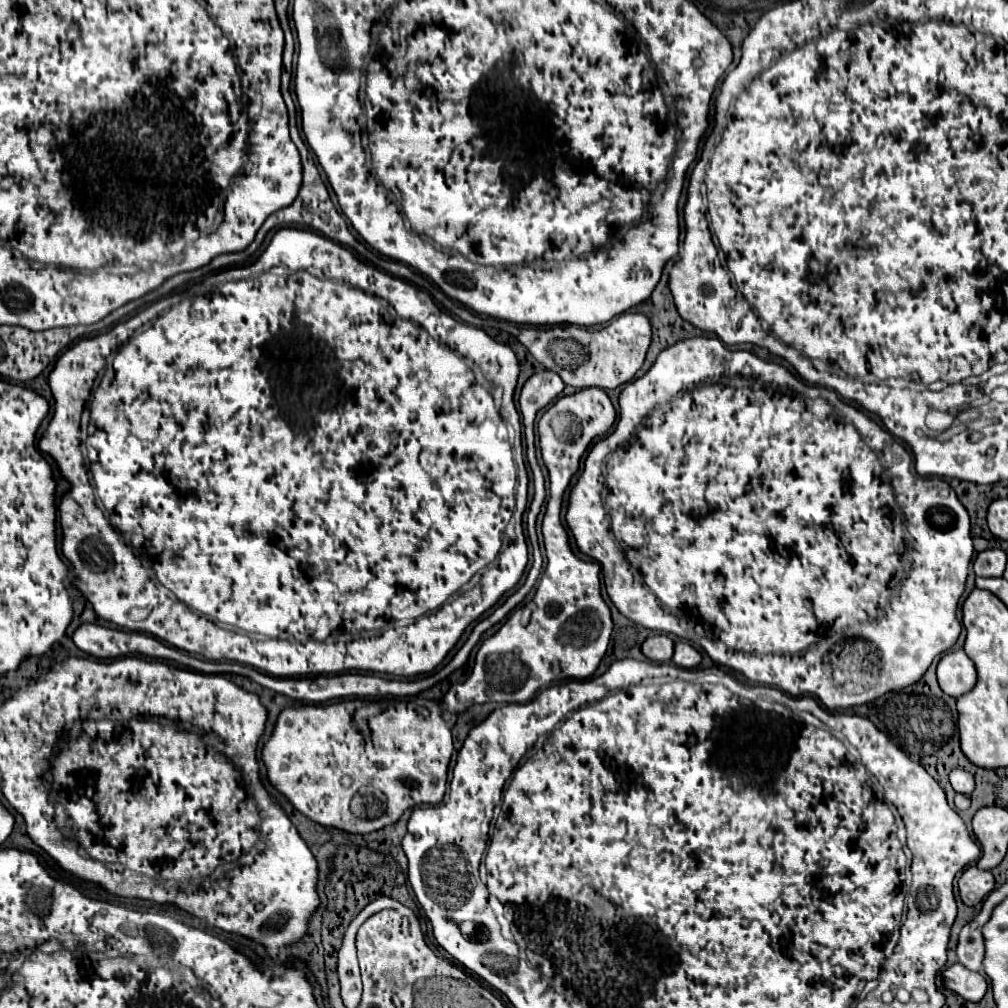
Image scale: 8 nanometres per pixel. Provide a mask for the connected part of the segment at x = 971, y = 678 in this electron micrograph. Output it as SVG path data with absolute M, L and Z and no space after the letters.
M963 649L949 651L937 665L939 687L945 695L959 697L975 685L975 665Z

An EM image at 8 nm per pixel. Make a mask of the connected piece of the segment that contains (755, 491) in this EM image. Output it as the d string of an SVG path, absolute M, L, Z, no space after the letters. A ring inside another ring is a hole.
M693 337L693 339L679 339L679 341L677 341L677 343L673 343L673 345L671 345L671 347L667 347L667 349L663 349L663 351L661 351L661 353L659 353L659 355L657 355L657 359L655 359L655 363L653 363L653 365L651 365L651 369L649 369L649 371L647 371L647 373L645 373L645 375L643 375L643 377L639 377L639 379L635 379L635 381L631 381L631 383L627 383L627 385L625 385L625 389L623 389L623 391L621 391L621 395L619 395L619 421L617 421L617 425L615 425L615 429L613 429L613 431L611 431L611 433L609 433L609 435L605 435L605 437L601 437L601 439L599 439L599 441L597 441L597 443L595 443L595 445L593 445L593 447L591 447L591 451L589 451L589 455L587 455L587 459L585 459L585 469L583 469L583 473L581 473L581 475L579 475L579 479L577 479L577 483L575 483L575 485L573 485L573 487L571 487L571 493L569 493L569 505L567 505L567 513L565 513L565 521L567 521L567 525L569 525L569 531L571 531L571 533L573 533L573 537L575 537L575 545L577 545L577 549L579 549L579 551L581 551L581 553L583 553L583 555L587 555L587 557L591 557L591 559L593 559L593 561L597 561L597 563L599 563L599 565L601 565L601 569L603 569L603 581L605 581L605 587L607 587L607 595L609 595L609 599L611 599L611 601L613 601L613 605L615 605L615 607L617 607L617 609L619 609L619 611L621 611L621 613L623 613L623 615L625 615L625 617L627 617L627 619L631 619L631 621L633 621L633 623L637 623L637 625L643 625L643 627L647 627L647 629L653 629L653 631L663 631L663 633L673 633L673 635L677 635L677 637L681 637L681 639L685 639L685 641L691 641L691 643L695 643L695 645L699 645L699 647L701 647L701 649L705 649L705 653L707 653L707 655L709 655L709 657L711 657L711 659L713 659L713 661L715 661L715 663L719 663L719 665L725 665L725 667L729 667L729 669L733 669L733 671L737 671L737 673L741 673L741 675L743 675L743 677L745 677L745 679L747 679L747 681L751 681L751 683L757 683L757 685L771 685L771 687L777 687L777 689L781 689L781 691L785 691L785 693L789 693L789 695L797 695L797 697L799 697L799 695L811 695L811 697L817 697L817 699L819 699L819 701L821 701L821 703L823 703L823 705L825 705L825 707L827 707L827 709L847 709L847 707L855 707L855 705L863 705L863 703L869 703L869 701L875 701L875 699L877 699L877 697L881 697L881 695L885 695L885 693L889 693L889 691L897 691L897 689L903 689L903 687L909 687L909 685L913 685L913 683L917 683L917 681L919 681L919 679L921 679L921 677L923 677L923 673L925 673L925 671L927 671L927 669L929 669L929 665L931 665L931 661L933 661L933 659L935 659L935 657L937 657L937 655L941 655L941 653L943 653L943 651L947 651L947 649L951 649L951 647L953 647L953 645L955 645L955 643L957 643L957 639L959 639L959 635L961 635L961 631L963 631L963 625L961 625L961 623L959 623L959 619L957 619L957 603L959 603L959 597L961 597L961 595L963 595L963 591L965 591L965 579L967 579L967 571L969 571L969 565L971 565L971 557L973 557L973 539L971 539L971 519L969 519L969 513L967 513L967 509L965 509L965 507L963 507L963 503L961 503L961 501L959 501L959 497L957 497L957 493L955 493L955 491L953 491L953 489L951 489L951 485L949 485L949 483L947 483L947 481L945 481L945 479L941 479L941 477L939 477L939 479L937 479L937 477L921 477L921 475L919 475L919 473L917 473L917 471L915 471L915 469L913 469L913 461L911 461L911 455L909 455L909 451L907 451L907 449L905 449L905 447L903 447L903 445L901 445L901 443L899 443L899 441L897 441L897 439L895 439L895 437L891 437L891 435L889 435L889 433L887 433L887 431L885 431L885 429L883 429L883 427L881 427L881 425L877 425L877 423L875 423L875 421L873 421L873 419L871 419L871 417L870 417L870 416L869 416L869 415L866 415L866 414L865 414L865 412L864 412L864 411L863 411L863 410L862 410L862 409L860 409L860 408L857 408L857 407L855 407L855 406L853 406L853 405L849 405L849 403L845 403L845 401L843 401L843 399L841 399L841 397L839 397L839 395L837 395L837 393L835 393L835 391L829 391L829 389L825 389L825 387L815 387L815 385L805 385L805 381L801 381L801 379L799 379L799 377L795 377L795 375L793 375L793 373L791 373L791 371L789 371L789 369L787 369L787 367L783 367L783 365L779 365L779 363L769 363L769 361L763 361L763 359L759 359L759 357L757 357L757 355L753 355L753 353L749 353L749 351L743 351L743 349L731 349L731 347L725 347L725 345L723 345L723 343L721 343L721 341L719 341L719 339L717 339L717 337ZM835 623L837 623L837 625L855 625L855 623L865 623L865 625L855 625L855 627L851 627L851 629L849 629L849 631L845 631L845 633L835 633L835 637L833 637L833 635L831 635L831 639L827 639L827 631L829 631L829 629L831 629L831 627L833 627L833 625L835 625ZM879 635L881 635L881 637L897 637L897 655L889 655L889 653L883 653L883 651L881 651L881 659L879 659L879 651L877 651L877 649L875 649L875 645L877 645L877 643L875 643L875 637L879 637ZM823 639L827 639L827 641L825 641L825 643L823 643L823 647L819 647L819 659L817 659L817 657L807 657L807 649L809 649L809 647L813 647L813 645L817 645L817 643L821 643L821 641L823 641ZM877 661L879 661L879 665L881 665L881 669L879 669L879 675L877 675L877 679L875 679L875 681L873 681L873 683L875 683L875 685L873 685L873 687L869 687L869 689L865 689L865 685L867 685L867 683L869 683L869 681L871 681L871 679L873 679L873 673L875 673L875 665L877 665ZM833 689L837 689L837 691L849 691L849 693L851 693L851 695L853 695L853 697L851 697L851 695L847 695L847 701L835 701L835 699L833 699Z

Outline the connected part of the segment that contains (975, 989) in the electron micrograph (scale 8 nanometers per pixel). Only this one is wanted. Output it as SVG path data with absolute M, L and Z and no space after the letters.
M955 963L943 971L945 987L953 989L967 1001L981 1001L987 991L987 979L981 973L973 973L965 969L961 963Z

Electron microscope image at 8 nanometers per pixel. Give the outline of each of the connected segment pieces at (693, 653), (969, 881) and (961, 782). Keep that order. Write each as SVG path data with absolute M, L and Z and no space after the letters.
M679 641L679 643L675 643L673 663L679 665L679 667L685 667L685 669L693 669L701 663L701 653L691 643Z
M975 865L967 867L959 877L959 895L967 905L981 903L993 889L995 889L993 873L977 869Z
M953 769L951 775L949 775L949 781L951 781L951 787L955 789L955 793L971 795L973 789L975 789L973 775L969 771L963 771L963 769Z

